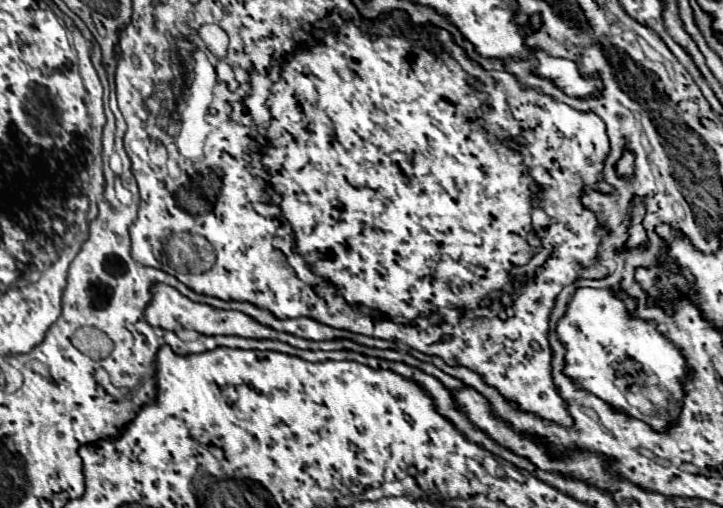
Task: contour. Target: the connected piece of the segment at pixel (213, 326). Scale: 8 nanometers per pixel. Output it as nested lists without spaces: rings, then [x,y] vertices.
[[[154,284],[154,288],[152,288],[152,302],[150,302],[150,306],[146,308],[144,314],[146,314],[146,320],[148,320],[152,326],[160,326],[160,328],[164,328],[164,330],[174,330],[174,332],[180,330],[180,328],[192,328],[192,330],[196,330],[196,332],[200,332],[200,334],[206,334],[206,336],[234,334],[234,336],[256,338],[256,340],[270,338],[270,340],[288,342],[290,346],[308,348],[308,350],[354,350],[354,352],[360,352],[360,354],[366,354],[366,356],[376,356],[376,358],[384,358],[384,360],[404,362],[404,364],[416,366],[416,368],[420,368],[420,370],[430,370],[430,366],[426,366],[426,362],[416,360],[414,356],[402,354],[402,352],[396,352],[396,350],[368,348],[368,346],[360,346],[360,344],[350,342],[350,340],[324,340],[324,342],[314,342],[314,340],[298,338],[298,336],[292,336],[292,334],[286,334],[286,332],[270,330],[270,326],[262,326],[260,322],[254,322],[254,318],[250,318],[248,314],[242,314],[242,312],[238,312],[238,310],[218,310],[218,308],[212,308],[212,306],[208,306],[208,304],[192,302],[190,298],[182,296],[176,288],[170,288],[170,286],[166,286],[166,284]]]

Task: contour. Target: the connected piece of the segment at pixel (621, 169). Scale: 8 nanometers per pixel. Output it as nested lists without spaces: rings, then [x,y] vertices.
[[[624,150],[622,152],[622,156],[616,160],[616,174],[620,176],[620,178],[632,178],[634,176],[634,152],[632,150]]]

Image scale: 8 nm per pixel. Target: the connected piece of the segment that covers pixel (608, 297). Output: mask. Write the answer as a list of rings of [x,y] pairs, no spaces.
[[[576,288],[574,296],[568,302],[566,314],[556,324],[556,336],[566,348],[562,372],[568,378],[574,378],[574,382],[578,382],[582,390],[602,398],[614,410],[626,410],[626,414],[646,422],[652,430],[666,432],[670,428],[668,420],[658,416],[648,418],[636,406],[628,404],[626,394],[614,384],[614,358],[634,358],[640,362],[642,372],[652,372],[660,380],[676,380],[678,398],[686,396],[684,384],[692,370],[688,368],[678,346],[666,340],[666,336],[658,330],[658,324],[654,320],[642,320],[640,316],[636,316],[636,308],[636,298],[620,298],[618,290],[614,288]]]

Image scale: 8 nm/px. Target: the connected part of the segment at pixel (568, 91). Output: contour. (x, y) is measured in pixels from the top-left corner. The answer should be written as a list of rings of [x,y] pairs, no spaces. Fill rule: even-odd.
[[[544,58],[538,60],[534,74],[554,82],[556,88],[560,88],[566,96],[572,98],[590,98],[590,94],[594,94],[598,98],[603,85],[598,74],[586,76],[578,70],[578,62],[574,60],[560,60],[560,58]]]

